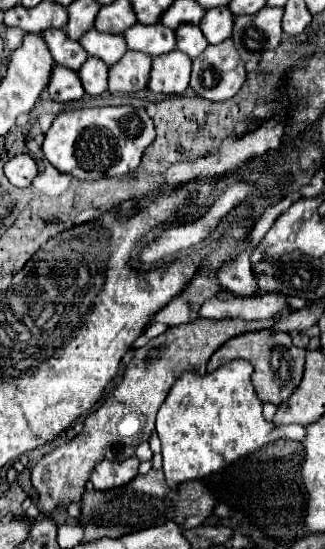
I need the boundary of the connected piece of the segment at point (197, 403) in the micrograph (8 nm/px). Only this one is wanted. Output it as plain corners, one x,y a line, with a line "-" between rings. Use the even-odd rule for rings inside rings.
234,359
212,373
196,375
186,371
176,379
156,417
156,431
162,441
164,475
170,489
176,489
190,479
208,477
238,457
258,451
270,441
290,439
302,442
306,437
302,425
277,427
264,419
262,401
250,383
252,369
250,361

